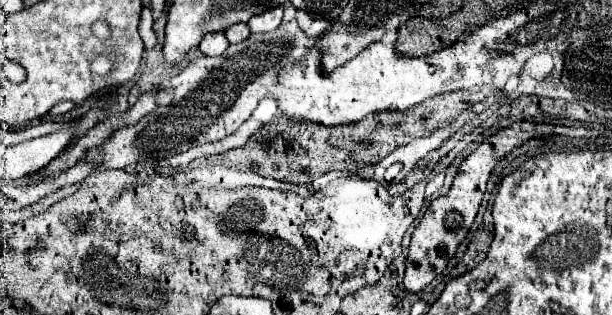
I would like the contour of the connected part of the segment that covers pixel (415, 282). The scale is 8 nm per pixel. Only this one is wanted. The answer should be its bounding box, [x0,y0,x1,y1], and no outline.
[404,121,584,293]

